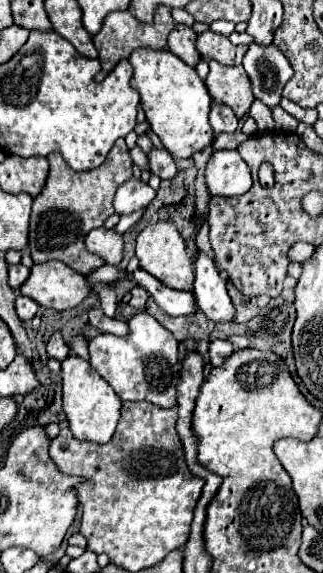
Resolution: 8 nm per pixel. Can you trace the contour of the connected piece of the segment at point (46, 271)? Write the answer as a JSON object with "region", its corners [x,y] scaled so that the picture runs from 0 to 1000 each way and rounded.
{"region":[[[133,457],[96,468],[96,482],[53,510],[102,520],[133,538],[214,541],[276,517],[282,499],[263,482],[226,475],[207,461]]]}

